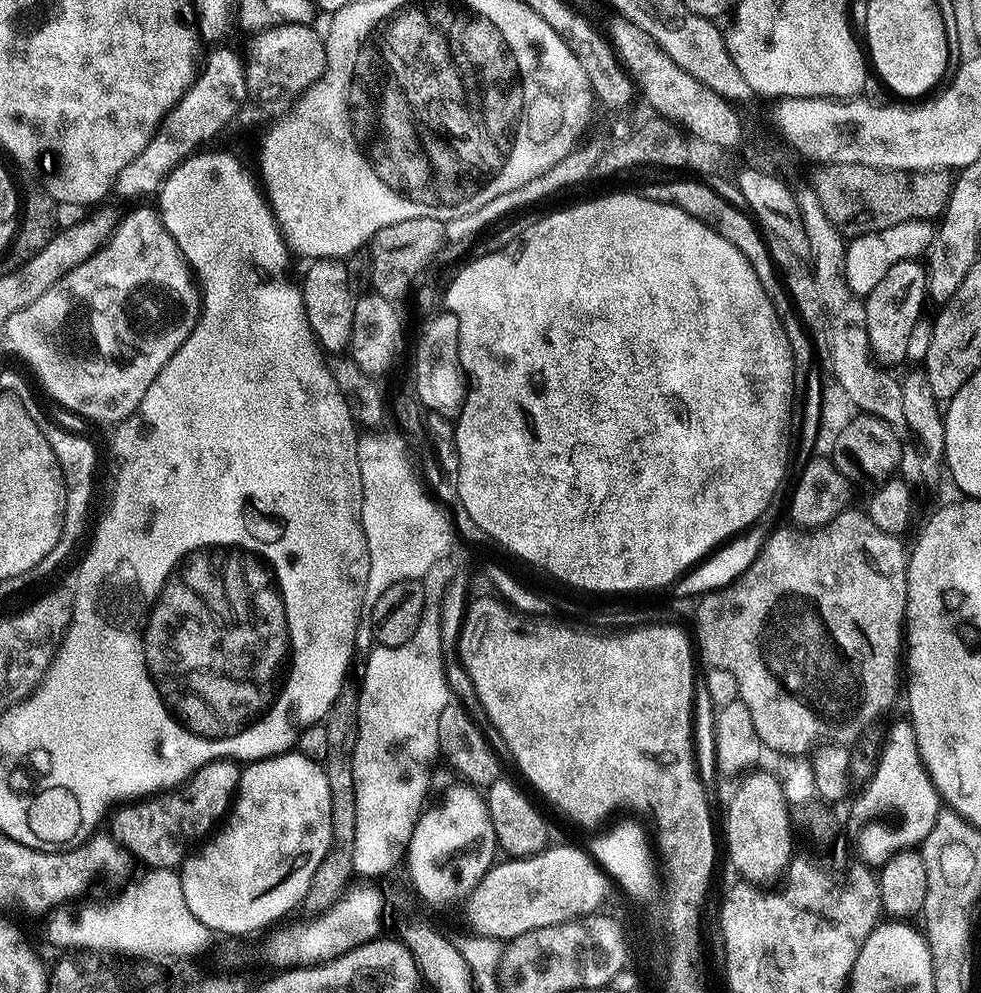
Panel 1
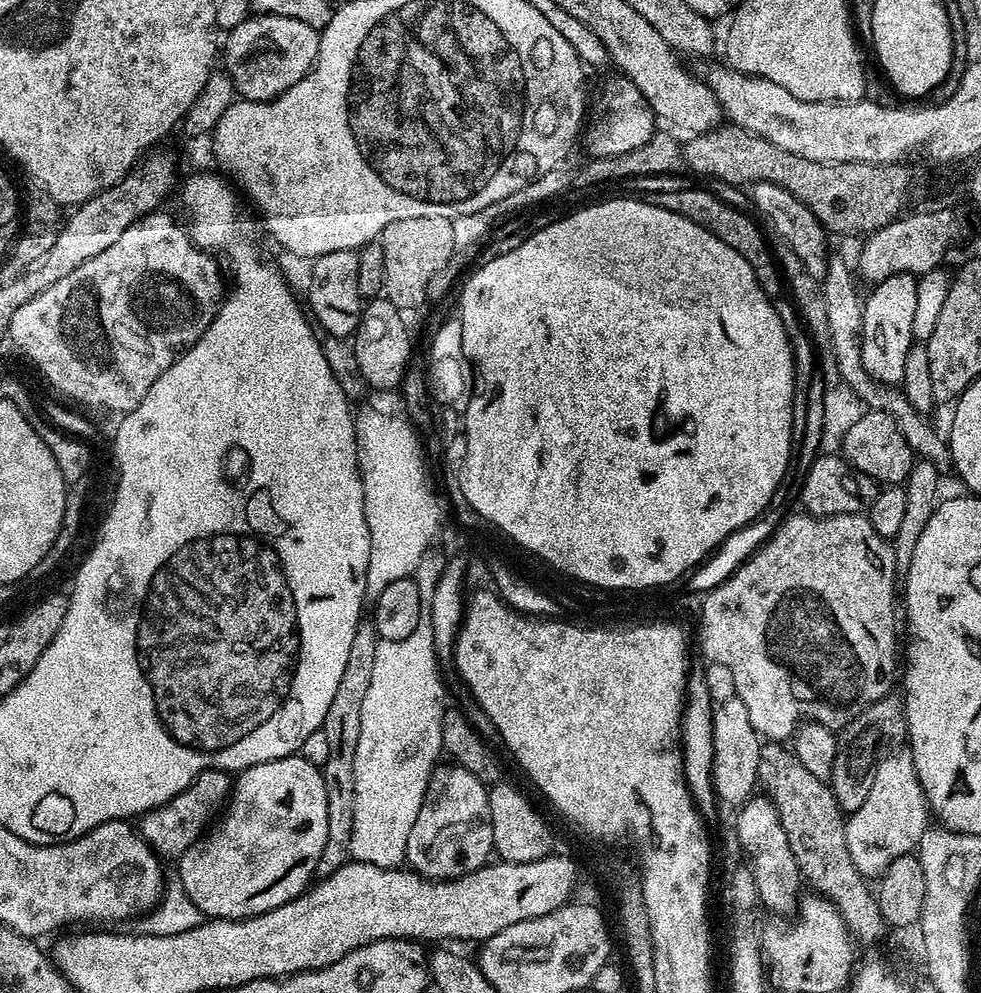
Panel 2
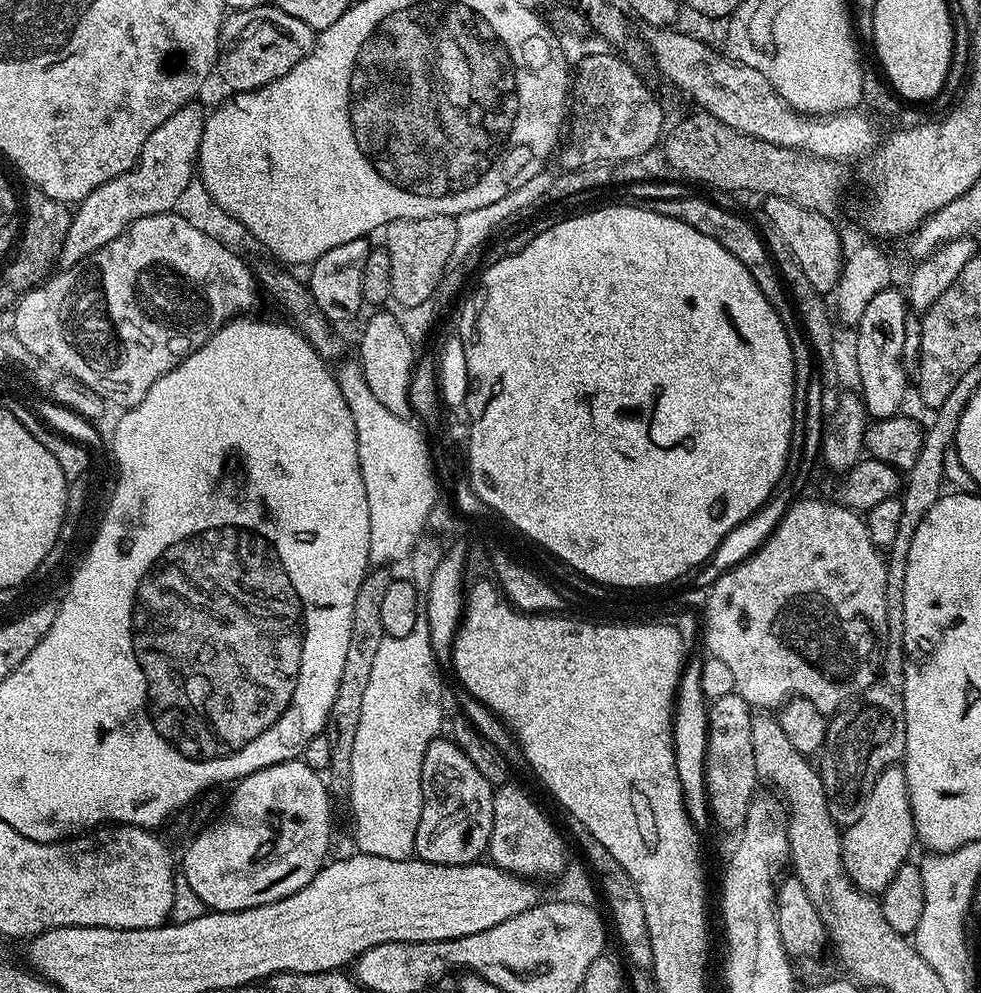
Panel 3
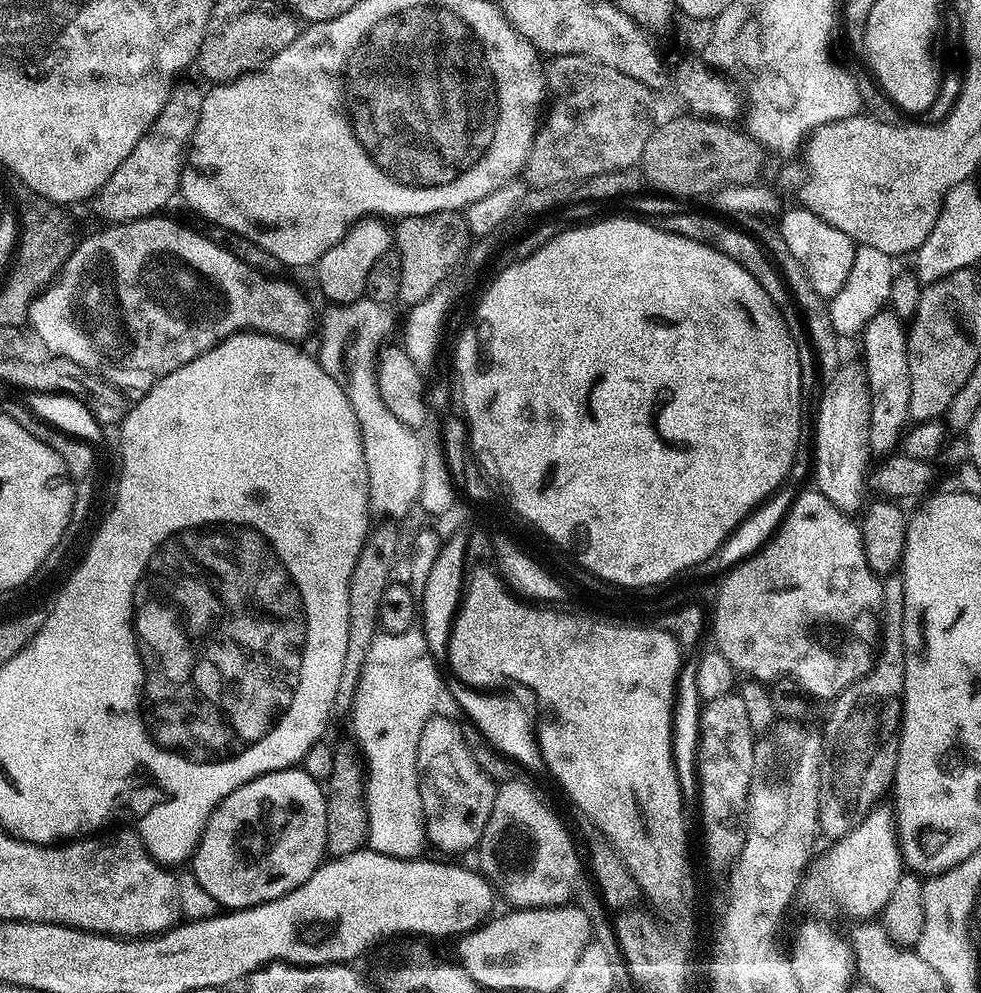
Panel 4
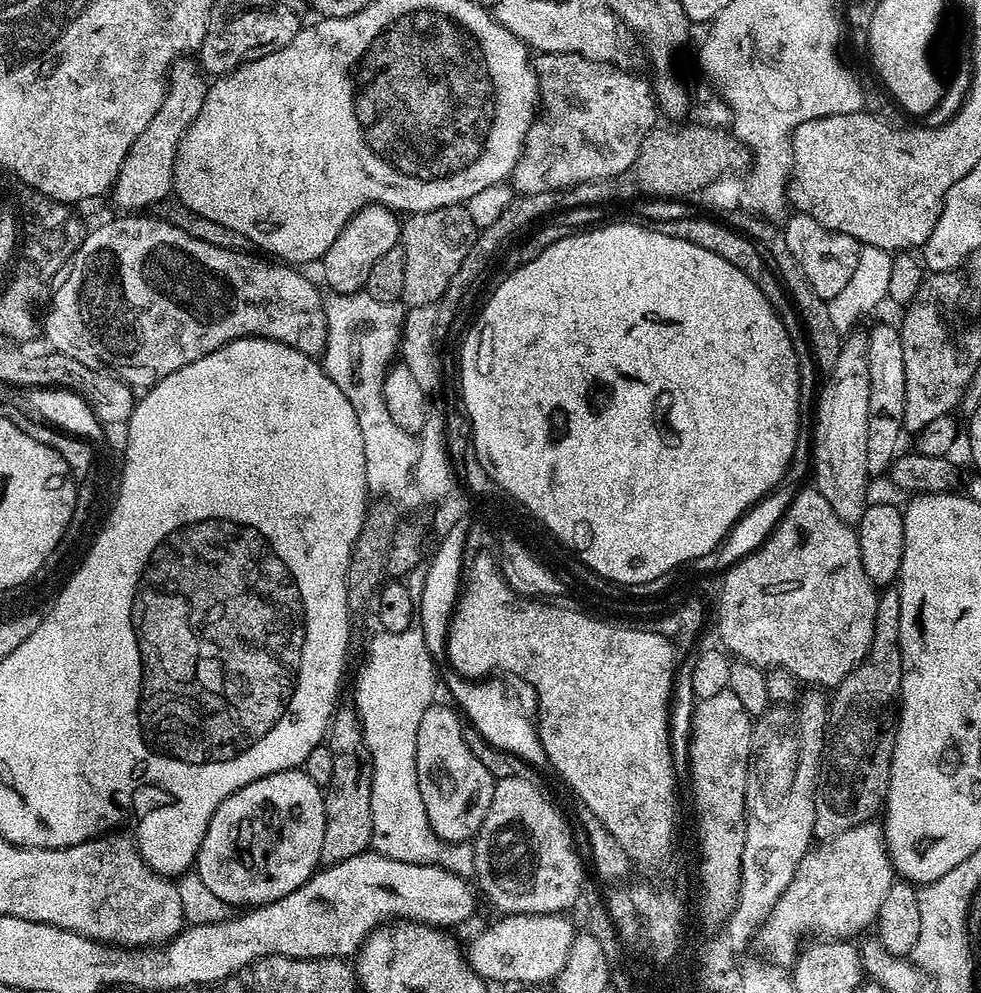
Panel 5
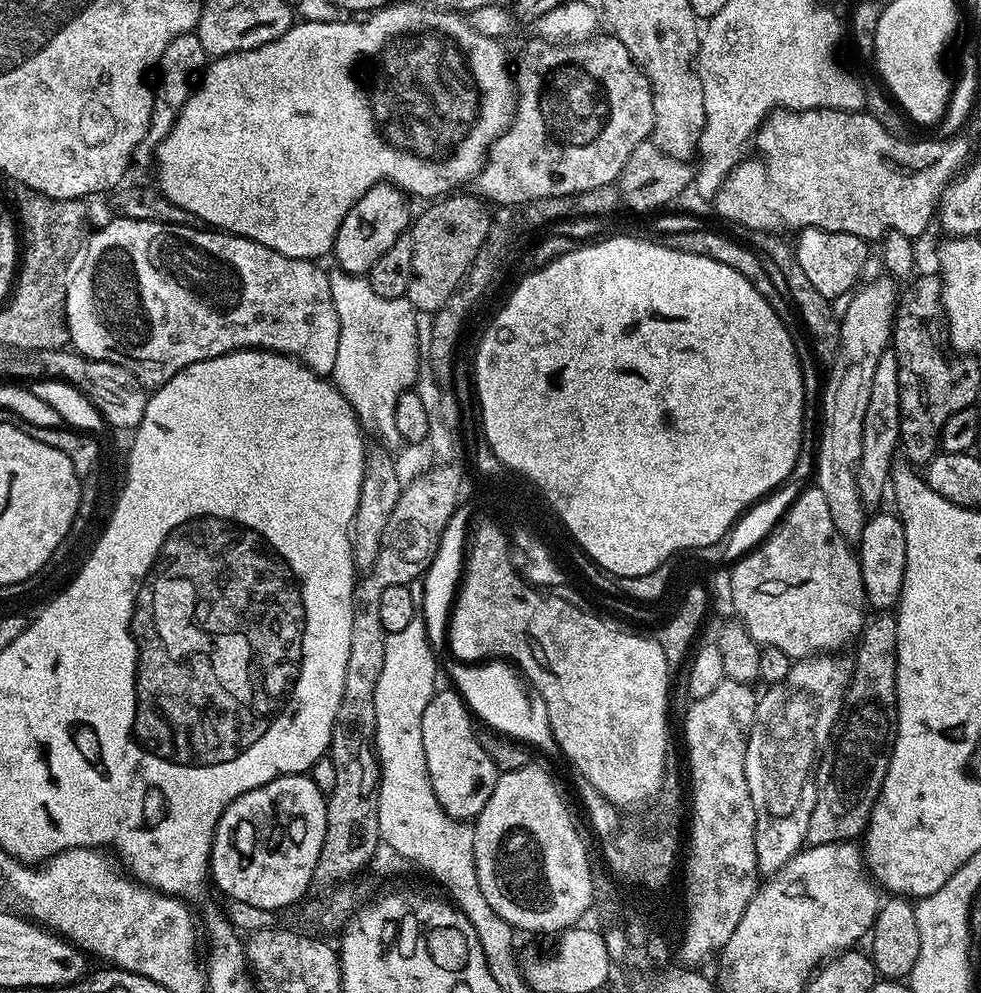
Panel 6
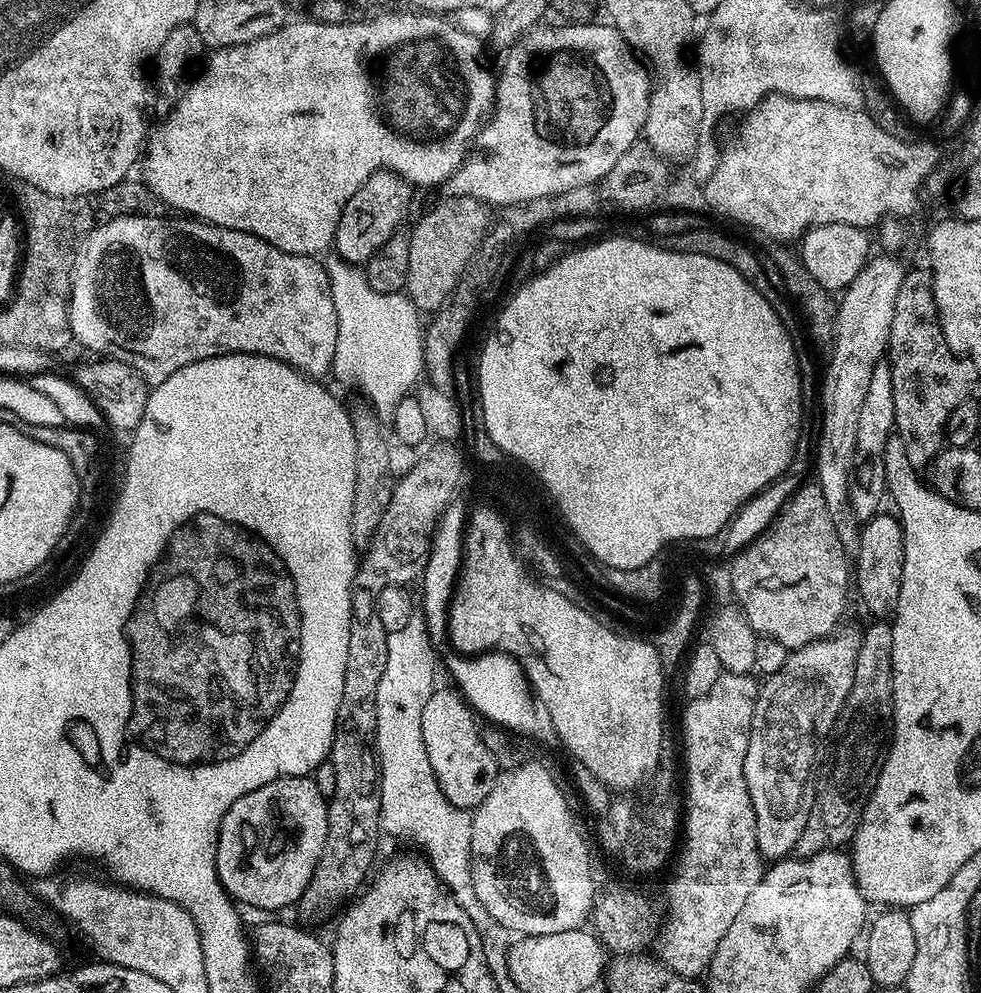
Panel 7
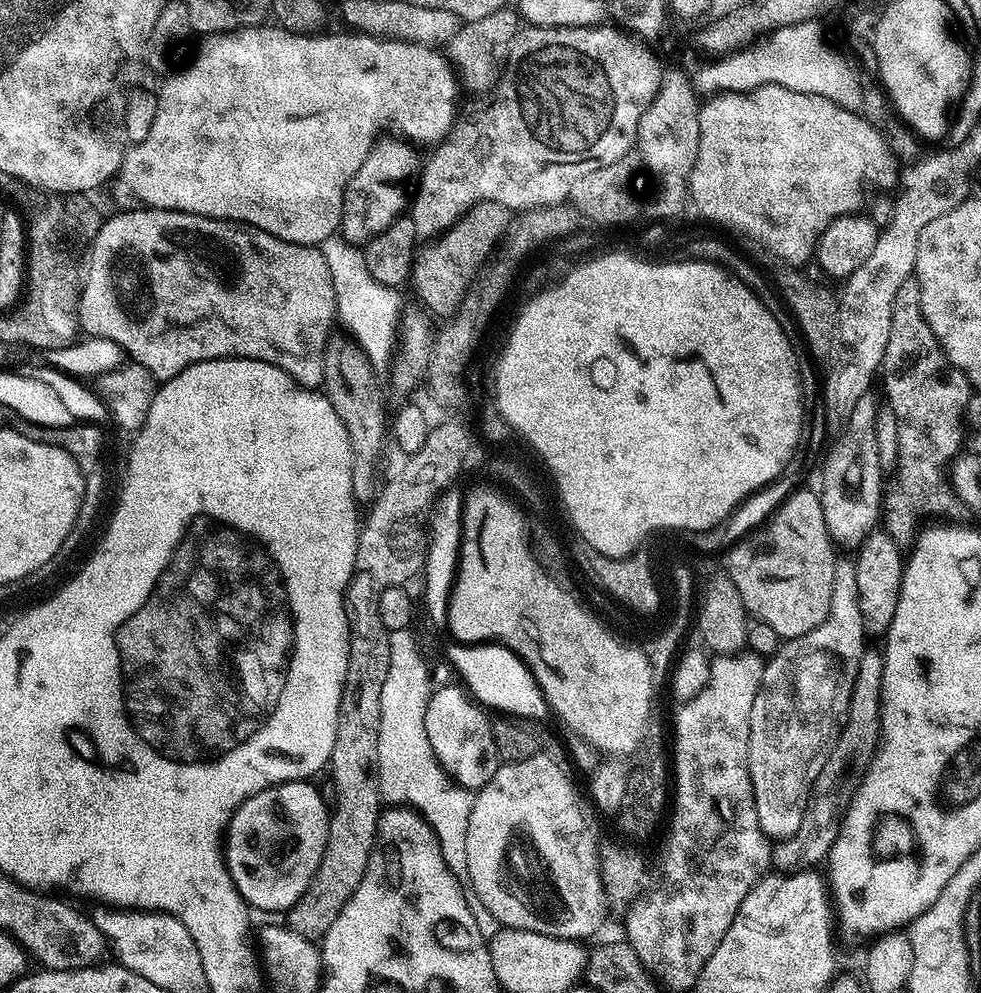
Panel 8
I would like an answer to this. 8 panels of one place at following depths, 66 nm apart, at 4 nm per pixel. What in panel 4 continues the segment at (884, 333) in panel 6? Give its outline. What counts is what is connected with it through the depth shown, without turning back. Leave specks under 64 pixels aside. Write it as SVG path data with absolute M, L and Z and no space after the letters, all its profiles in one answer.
M841 370L833 380L823 385L820 402L816 409L816 435L814 437L814 480L818 483L818 491L834 506L843 512L857 513L865 503L866 473L869 471L868 459L874 456L870 446L870 390L868 389L868 376L863 370L848 372Z

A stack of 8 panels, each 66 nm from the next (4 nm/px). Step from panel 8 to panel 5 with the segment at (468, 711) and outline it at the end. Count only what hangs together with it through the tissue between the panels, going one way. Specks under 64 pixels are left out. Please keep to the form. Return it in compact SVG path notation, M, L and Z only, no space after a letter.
M434 702L426 714L422 714L422 722L418 722L416 769L418 790L422 790L422 802L426 806L426 818L433 834L450 844L463 844L479 834L490 810L497 781L490 770L486 770L486 766L474 758L474 750L466 746L465 725L460 724L461 713L452 708Z

